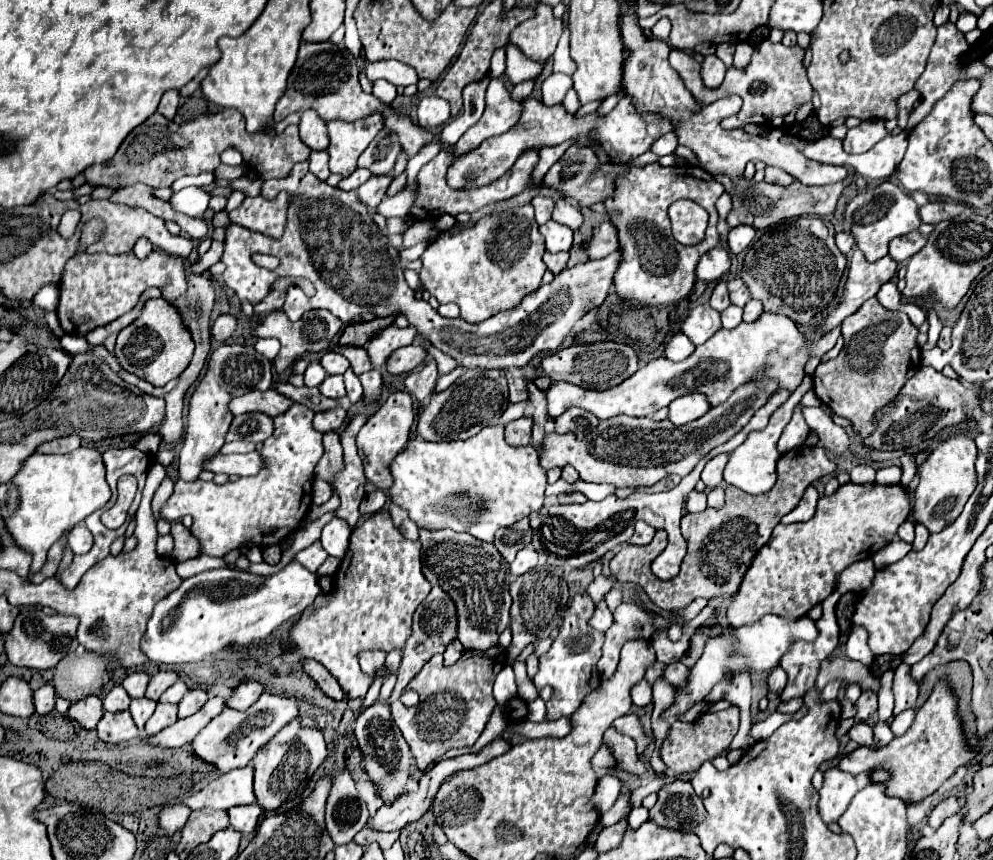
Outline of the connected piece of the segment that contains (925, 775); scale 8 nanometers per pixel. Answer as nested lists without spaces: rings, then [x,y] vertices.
[[[939,681],[931,697],[917,711],[917,717],[905,735],[895,737],[889,745],[877,751],[871,751],[867,747],[855,749],[853,753],[845,755],[839,761],[839,769],[851,775],[867,773],[873,769],[889,769],[893,773],[893,777],[885,783],[889,795],[899,797],[907,803],[915,803],[933,795],[955,773],[957,767],[967,765],[973,759],[975,759],[975,751],[965,745],[961,719],[957,715],[955,695],[949,683]]]

